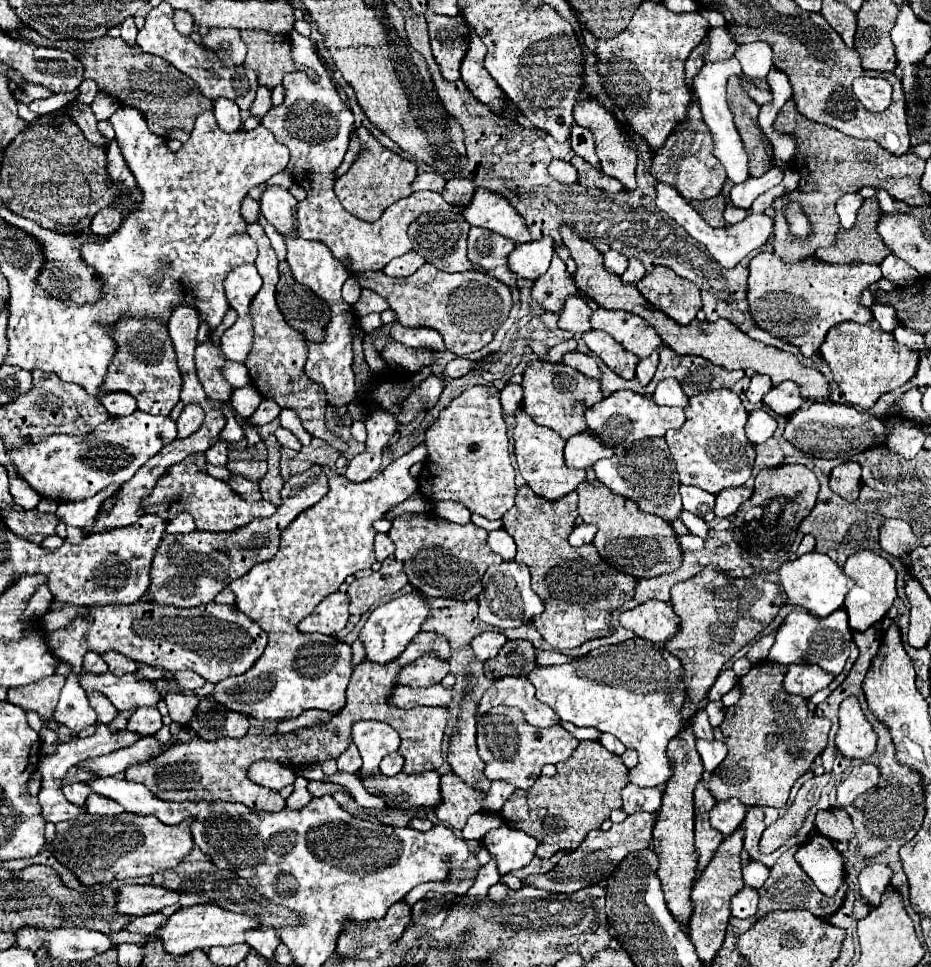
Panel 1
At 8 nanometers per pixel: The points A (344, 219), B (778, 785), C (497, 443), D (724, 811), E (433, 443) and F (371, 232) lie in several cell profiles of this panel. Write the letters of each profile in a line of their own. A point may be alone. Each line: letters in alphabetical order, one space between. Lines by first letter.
A F
B
C E
D

